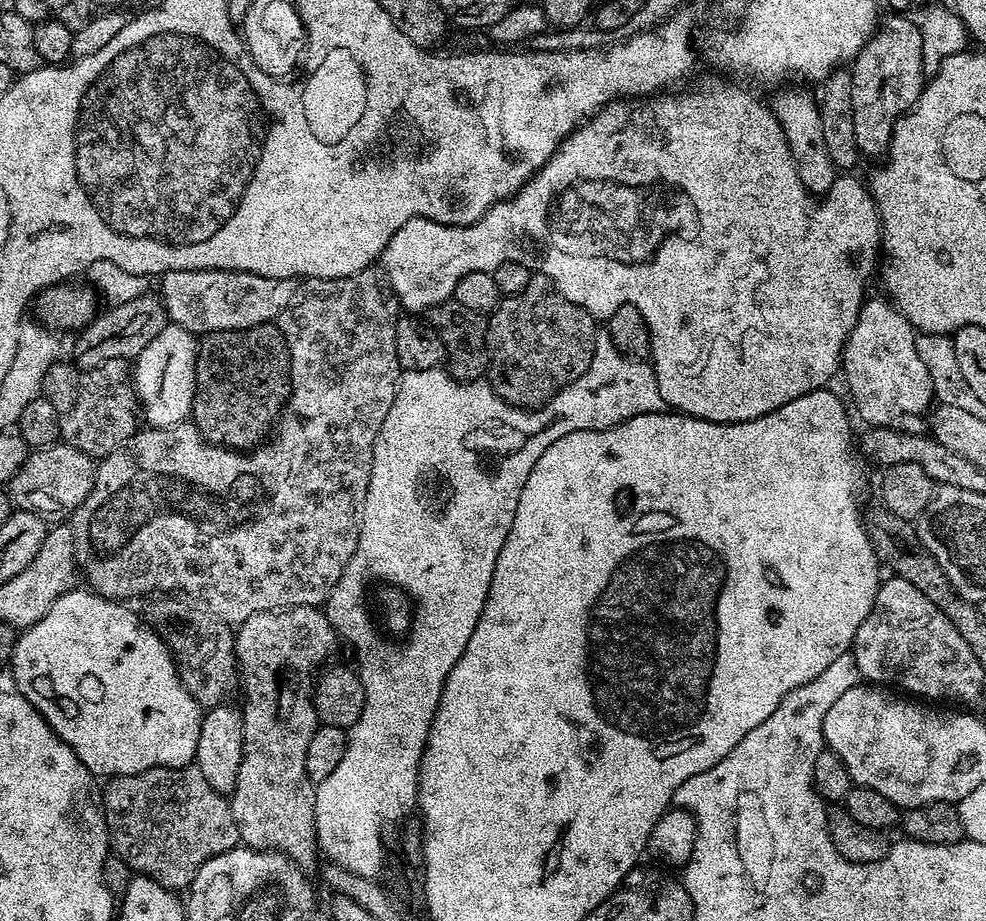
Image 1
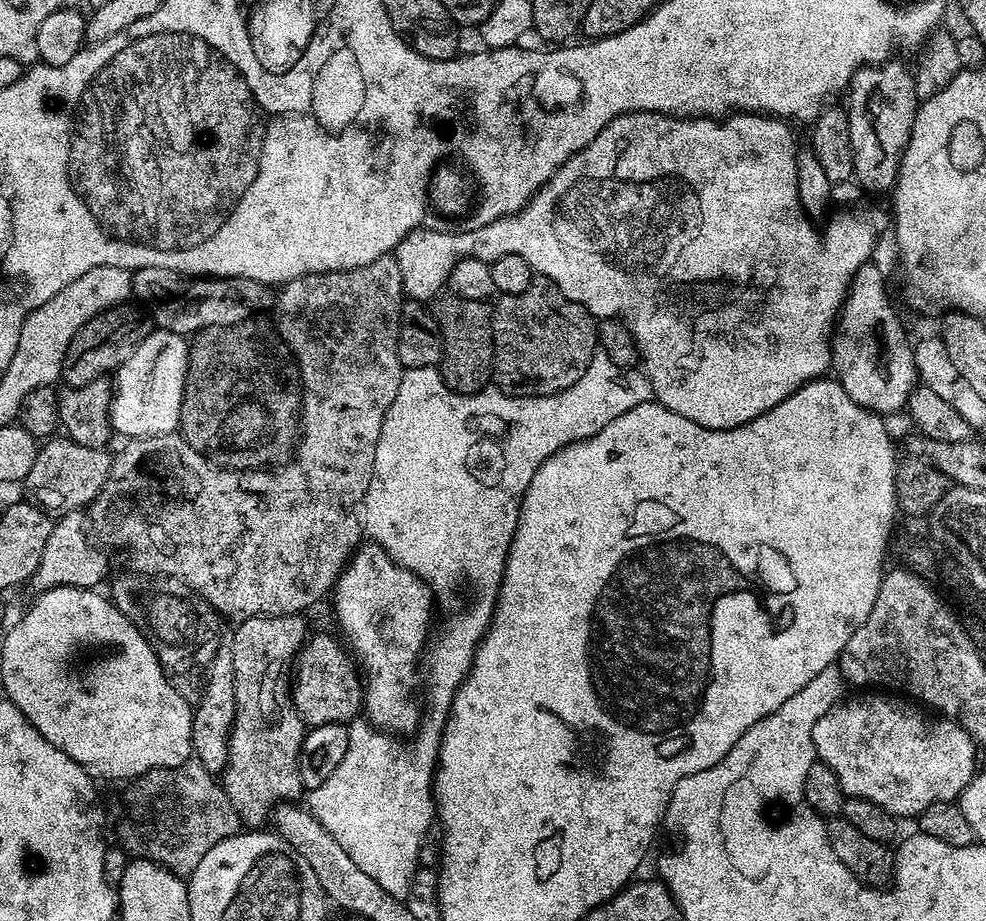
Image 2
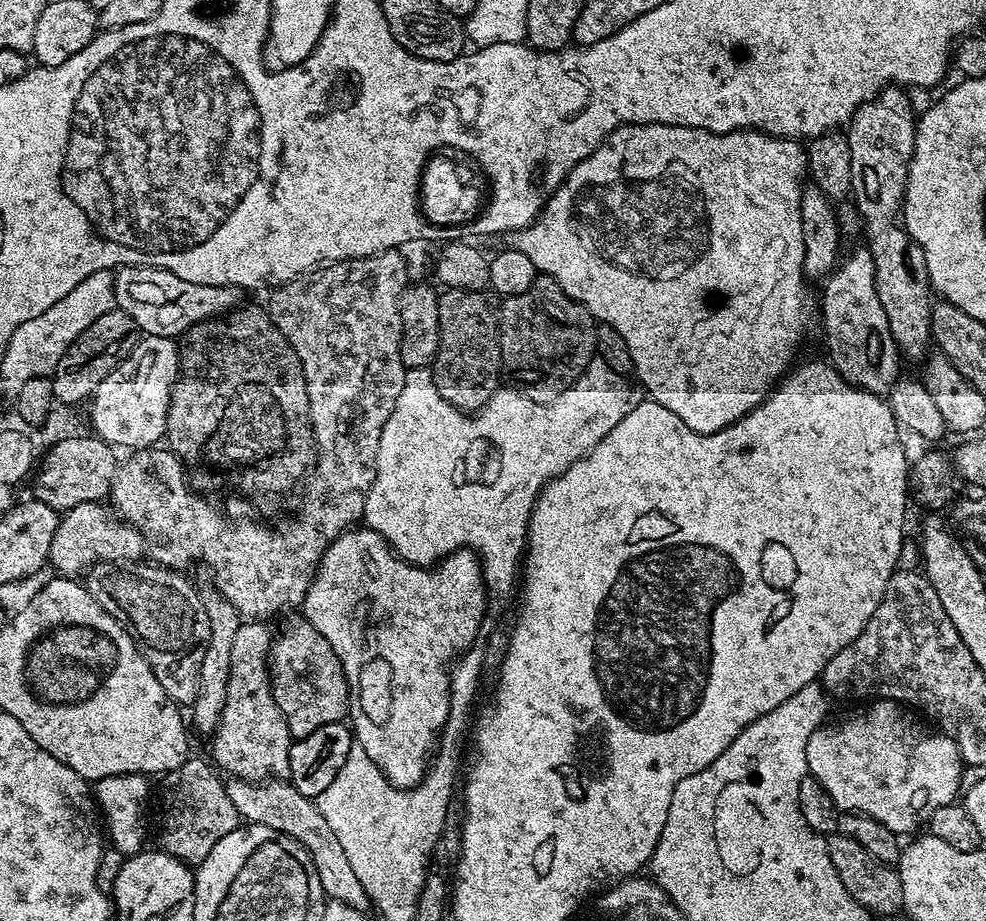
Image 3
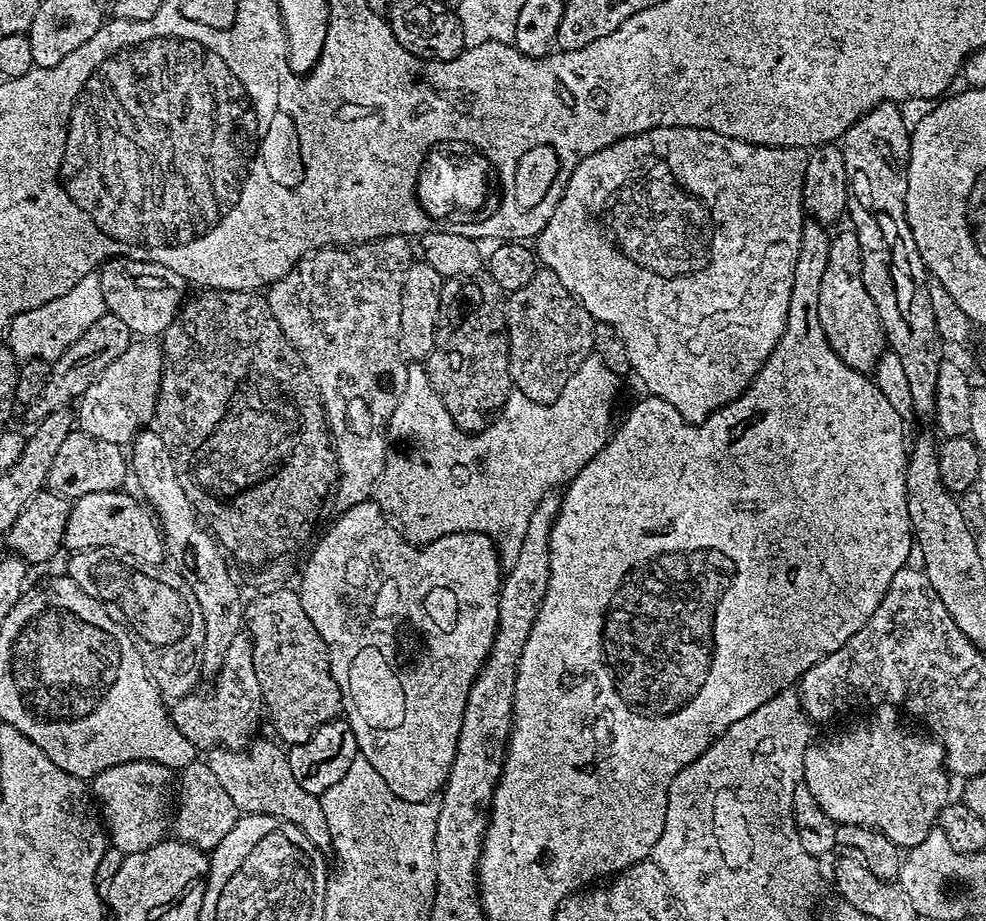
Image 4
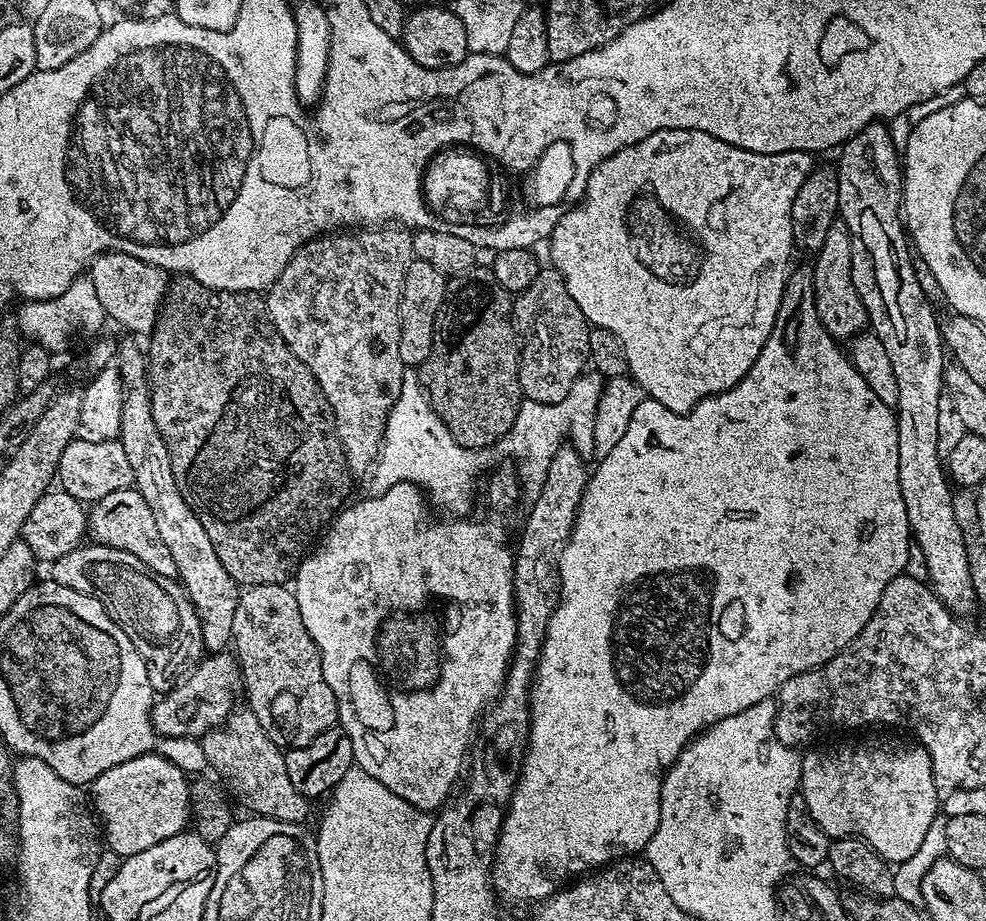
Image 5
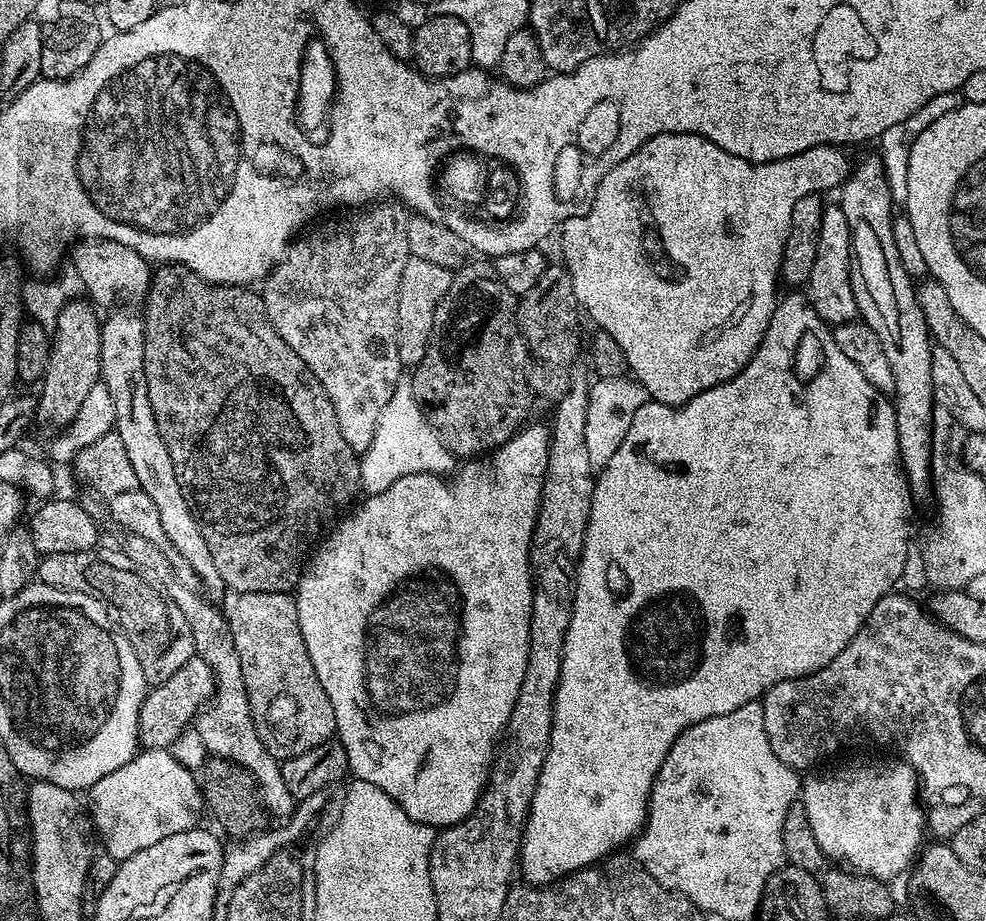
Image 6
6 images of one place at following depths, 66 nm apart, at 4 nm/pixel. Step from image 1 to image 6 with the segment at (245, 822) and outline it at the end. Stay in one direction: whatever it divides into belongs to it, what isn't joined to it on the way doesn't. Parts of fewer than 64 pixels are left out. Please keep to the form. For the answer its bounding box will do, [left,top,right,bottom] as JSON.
[138,658,214,749]

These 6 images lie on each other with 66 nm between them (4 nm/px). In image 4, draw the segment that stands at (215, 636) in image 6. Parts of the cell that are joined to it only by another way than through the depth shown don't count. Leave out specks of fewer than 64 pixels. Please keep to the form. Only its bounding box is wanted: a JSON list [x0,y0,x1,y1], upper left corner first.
[206,743,331,849]

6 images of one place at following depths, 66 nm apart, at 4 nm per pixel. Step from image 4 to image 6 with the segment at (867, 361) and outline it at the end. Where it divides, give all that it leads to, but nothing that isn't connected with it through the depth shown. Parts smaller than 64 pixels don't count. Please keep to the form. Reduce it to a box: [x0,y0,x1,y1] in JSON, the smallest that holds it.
[806,206,860,326]

